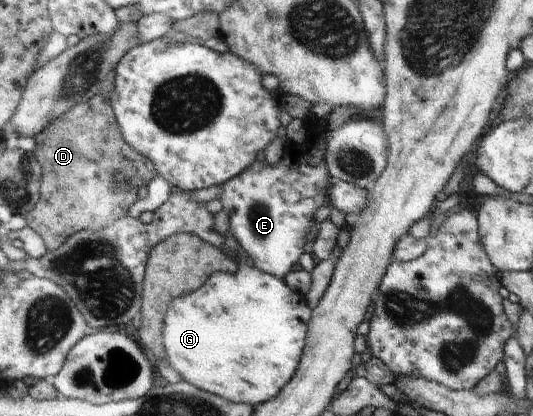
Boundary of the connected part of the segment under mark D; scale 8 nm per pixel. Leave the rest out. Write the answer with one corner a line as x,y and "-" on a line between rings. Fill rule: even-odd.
102,94
93,96
88,102
72,108
68,114
56,118
33,138
34,156
38,162
42,162
42,202
37,202
34,210
30,210
30,214
26,214
25,219
27,226
42,237
48,251
64,245
64,240
72,237
74,232
98,230
106,224
110,226
112,222
124,218
130,206
138,200
138,188
159,176
150,158
136,152
124,141
113,108
-
114,174
122,174
130,188
120,190
112,182

